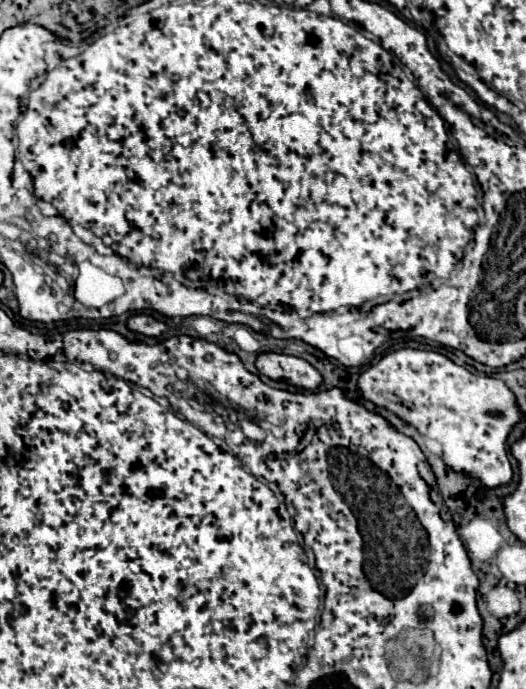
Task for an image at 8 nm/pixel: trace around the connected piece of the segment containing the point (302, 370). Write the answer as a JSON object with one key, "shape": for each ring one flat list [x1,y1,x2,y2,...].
{"shape":[[273,352,259,354,255,366,263,376,275,382,285,380,295,388,303,388,303,390,317,390,323,382,321,374,307,360,287,354,273,354]]}

